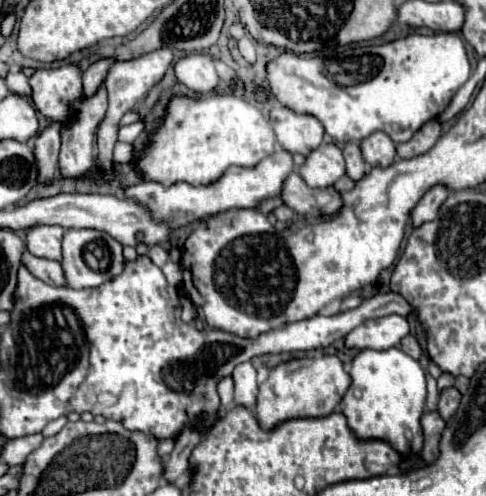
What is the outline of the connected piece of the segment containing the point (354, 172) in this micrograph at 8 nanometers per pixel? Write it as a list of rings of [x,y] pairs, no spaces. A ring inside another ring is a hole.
[[[347,142],[343,146],[343,156],[345,156],[345,174],[351,178],[351,180],[359,180],[363,178],[363,174],[367,172],[367,164],[361,156],[361,150],[359,150],[359,144],[357,142]]]

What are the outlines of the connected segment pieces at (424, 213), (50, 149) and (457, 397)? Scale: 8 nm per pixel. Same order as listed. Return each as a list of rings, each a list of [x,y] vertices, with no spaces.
[[[443,184],[433,186],[429,192],[425,192],[425,196],[419,200],[419,204],[411,210],[411,222],[413,226],[421,226],[423,222],[429,222],[437,216],[441,204],[447,200],[449,190]]]
[[[53,122],[49,128],[45,128],[39,138],[35,138],[33,154],[37,160],[39,170],[39,184],[51,184],[57,172],[57,156],[59,156],[59,124]]]
[[[455,388],[443,390],[441,396],[439,396],[439,414],[441,414],[441,418],[449,420],[457,412],[459,402],[461,402],[461,394]]]

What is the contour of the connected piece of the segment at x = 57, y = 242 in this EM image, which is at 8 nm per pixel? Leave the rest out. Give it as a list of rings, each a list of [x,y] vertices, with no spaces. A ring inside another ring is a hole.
[[[39,224],[27,230],[27,250],[33,256],[39,258],[49,258],[49,260],[59,260],[61,258],[61,238],[63,238],[63,228],[61,226],[47,226]]]

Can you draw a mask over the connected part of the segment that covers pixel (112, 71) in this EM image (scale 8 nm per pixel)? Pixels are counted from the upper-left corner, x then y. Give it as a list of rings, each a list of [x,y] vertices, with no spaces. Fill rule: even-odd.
[[[159,48],[159,50],[153,50],[149,54],[143,54],[143,56],[137,56],[137,58],[131,58],[131,60],[115,60],[111,66],[109,66],[109,72],[107,72],[107,78],[105,78],[105,86],[107,86],[107,92],[109,92],[109,108],[107,108],[107,116],[105,120],[101,122],[99,130],[97,130],[97,152],[99,152],[99,168],[101,168],[101,176],[103,178],[111,178],[113,176],[113,146],[117,142],[117,130],[119,130],[119,120],[125,112],[133,110],[135,102],[139,98],[143,98],[151,88],[153,84],[165,74],[165,70],[171,66],[173,62],[173,52],[169,48]]]

